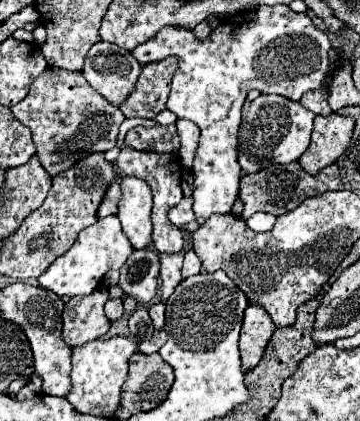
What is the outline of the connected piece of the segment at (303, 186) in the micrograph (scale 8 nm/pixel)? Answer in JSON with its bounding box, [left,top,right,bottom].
[240,161,342,219]

